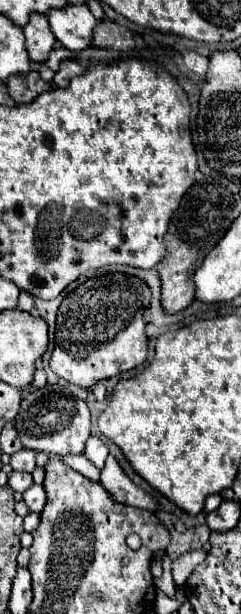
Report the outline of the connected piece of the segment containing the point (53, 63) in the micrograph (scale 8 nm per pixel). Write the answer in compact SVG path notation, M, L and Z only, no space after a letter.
M61 47L58 49L52 50L49 55L49 58L40 64L40 66L47 66L52 71L57 72L59 69L60 62L65 59L74 59L74 54L69 50L65 50L65 48Z

